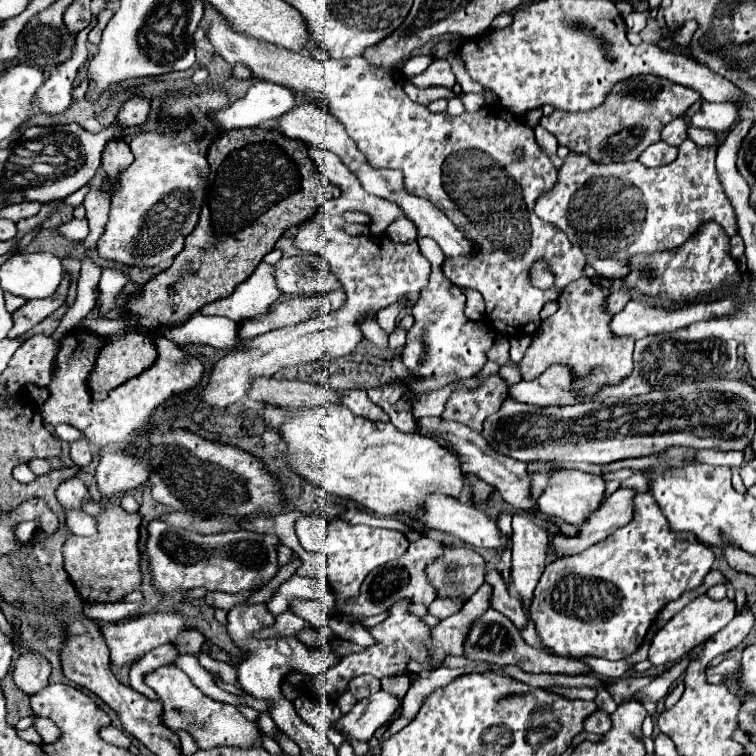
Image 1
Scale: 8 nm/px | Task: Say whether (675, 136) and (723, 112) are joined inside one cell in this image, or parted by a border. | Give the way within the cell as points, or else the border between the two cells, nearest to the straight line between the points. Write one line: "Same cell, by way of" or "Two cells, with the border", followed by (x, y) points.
Two cells, with the border (690, 123), (691, 116), (693, 114), (696, 114), (700, 110), (700, 107), (703, 105), (703, 100)

